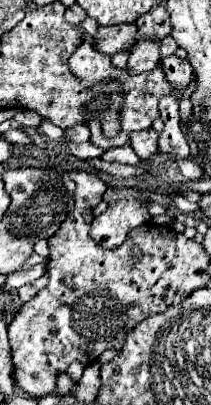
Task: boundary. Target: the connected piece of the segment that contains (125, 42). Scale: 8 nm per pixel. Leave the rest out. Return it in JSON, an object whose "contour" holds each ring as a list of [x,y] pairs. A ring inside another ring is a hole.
{"contour":[[[115,24],[115,26],[99,26],[95,40],[95,50],[113,56],[117,52],[123,52],[123,48],[129,48],[135,38],[135,24]]]}

